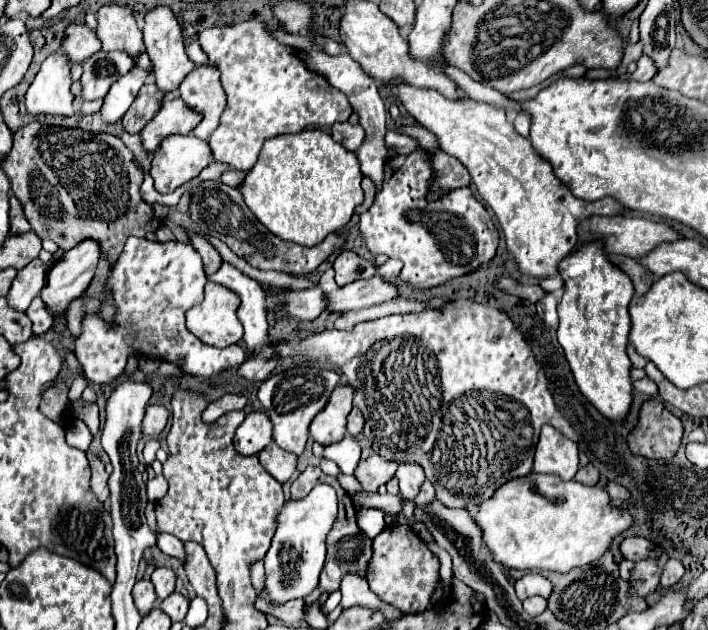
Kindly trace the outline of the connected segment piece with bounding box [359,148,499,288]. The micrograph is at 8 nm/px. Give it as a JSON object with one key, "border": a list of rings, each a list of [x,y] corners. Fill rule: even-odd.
{"border":[[[415,150],[407,156],[395,156],[385,164],[385,182],[383,190],[377,192],[373,206],[361,214],[361,234],[363,240],[373,256],[387,254],[389,258],[399,258],[405,266],[399,274],[399,278],[415,288],[431,288],[447,282],[449,278],[463,276],[481,264],[489,262],[499,246],[499,232],[487,212],[487,208],[473,196],[469,188],[455,190],[453,194],[447,194],[443,200],[427,202],[427,186],[431,178],[431,162],[425,150]]]}

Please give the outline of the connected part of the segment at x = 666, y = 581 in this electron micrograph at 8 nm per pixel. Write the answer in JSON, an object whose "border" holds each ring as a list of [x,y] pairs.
{"border":[[[669,558],[663,566],[663,572],[661,572],[661,586],[663,588],[671,588],[675,586],[685,574],[685,566],[681,560],[675,560],[675,558]]]}

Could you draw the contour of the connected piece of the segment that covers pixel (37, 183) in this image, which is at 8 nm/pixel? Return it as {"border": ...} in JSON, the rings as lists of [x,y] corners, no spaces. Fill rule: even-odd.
{"border":[[[35,120],[13,134],[13,148],[3,158],[1,166],[11,180],[13,194],[23,204],[25,216],[29,218],[33,232],[39,238],[53,240],[61,250],[71,250],[87,238],[97,240],[101,252],[107,254],[107,262],[111,268],[123,252],[129,234],[145,236],[147,232],[155,232],[159,230],[159,226],[163,226],[169,214],[167,206],[147,204],[141,198],[139,188],[143,184],[143,168],[135,162],[131,150],[127,150],[127,146],[117,136],[107,132],[95,134],[79,128],[49,126]]]}

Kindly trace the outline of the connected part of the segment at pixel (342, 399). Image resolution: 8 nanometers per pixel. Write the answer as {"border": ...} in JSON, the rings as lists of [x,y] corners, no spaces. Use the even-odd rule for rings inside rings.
{"border":[[[337,386],[337,390],[333,390],[325,410],[321,410],[321,414],[317,414],[317,418],[313,418],[309,434],[315,442],[327,446],[333,442],[343,440],[345,432],[347,432],[347,416],[351,412],[351,402],[353,402],[353,388],[351,386]]]}

